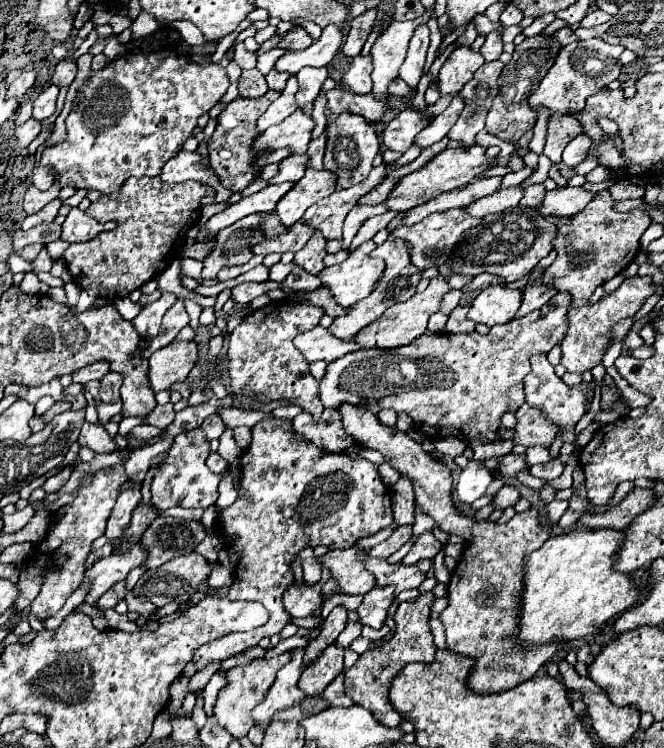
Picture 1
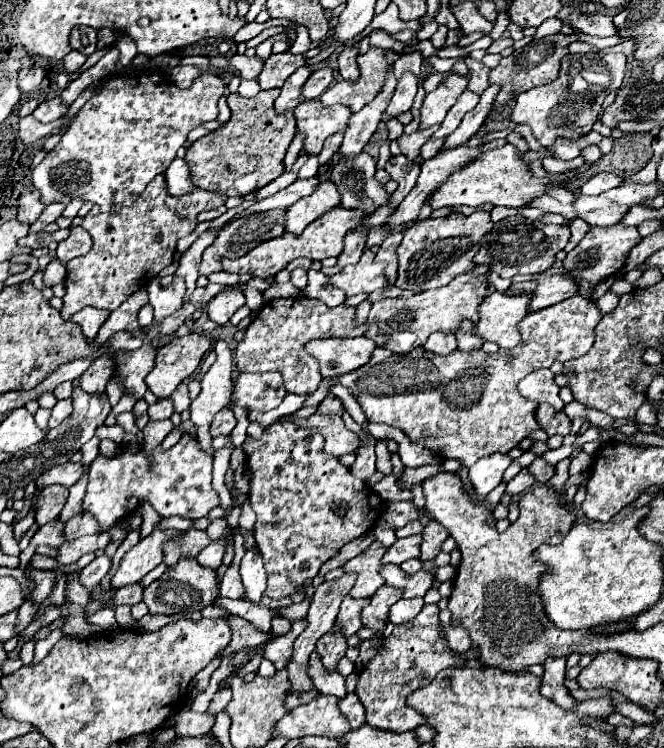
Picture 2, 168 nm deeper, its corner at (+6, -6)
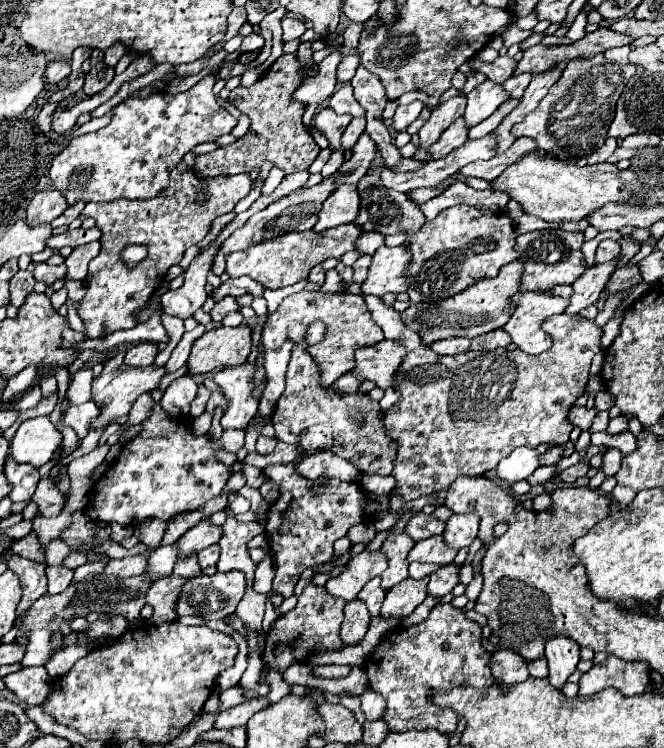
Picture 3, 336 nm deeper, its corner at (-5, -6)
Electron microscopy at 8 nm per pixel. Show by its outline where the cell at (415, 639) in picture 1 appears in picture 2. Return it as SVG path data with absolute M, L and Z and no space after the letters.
M425 604L423 610L411 622L395 626L393 634L385 640L379 654L359 674L355 694L365 706L365 716L369 726L375 726L379 730L391 730L391 732L409 732L425 724L425 718L413 708L409 708L405 704L405 698L413 690L429 684L443 668L465 666L463 658L457 658L449 652L445 640L439 636L439 626L441 626L439 606Z

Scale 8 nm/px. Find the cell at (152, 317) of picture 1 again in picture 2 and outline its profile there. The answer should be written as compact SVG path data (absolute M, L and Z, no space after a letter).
M155 278L147 286L147 292L149 292L149 302L155 308L153 322L159 324L161 320L165 320L167 316L171 316L173 312L177 312L181 308L181 304L183 304L181 300L185 294L185 282L181 278L175 278L173 284L161 286L159 278Z

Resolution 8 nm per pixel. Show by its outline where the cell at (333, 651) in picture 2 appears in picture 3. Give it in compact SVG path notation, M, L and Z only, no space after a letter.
M350 600L344 606L344 622L342 622L342 630L340 630L340 638L344 640L346 646L350 644L358 644L364 634L368 632L368 622L370 622L370 614L368 608L362 600Z

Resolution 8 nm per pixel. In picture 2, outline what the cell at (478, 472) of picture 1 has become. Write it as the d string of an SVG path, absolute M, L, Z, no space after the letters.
M493 454L477 460L469 468L469 482L477 498L485 498L501 482L501 476L509 464L511 464L511 458L507 454Z

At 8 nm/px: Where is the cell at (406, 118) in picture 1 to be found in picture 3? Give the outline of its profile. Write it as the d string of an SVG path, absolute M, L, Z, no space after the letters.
M456 118L450 128L440 136L440 140L436 144L432 144L432 148L428 150L432 154L432 158L444 158L448 156L452 150L460 148L464 142L468 140L468 126L464 118Z

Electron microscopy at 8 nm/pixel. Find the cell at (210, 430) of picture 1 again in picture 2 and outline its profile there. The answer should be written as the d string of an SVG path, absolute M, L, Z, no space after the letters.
M229 406L227 408L223 408L215 418L213 418L213 422L211 422L211 436L215 438L215 436L219 436L219 434L231 434L231 430L235 428L235 424L237 424L237 420L235 420L235 416L233 416L233 412L229 410Z

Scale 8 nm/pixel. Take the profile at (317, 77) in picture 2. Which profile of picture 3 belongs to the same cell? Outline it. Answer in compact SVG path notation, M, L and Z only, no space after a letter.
M344 56L344 60L340 62L340 68L338 68L338 82L350 82L358 64L360 64L358 56Z

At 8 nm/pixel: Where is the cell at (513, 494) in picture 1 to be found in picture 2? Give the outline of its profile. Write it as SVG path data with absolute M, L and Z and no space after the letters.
M521 470L513 480L509 480L505 492L507 492L509 496L515 496L515 494L527 490L531 484L533 484L533 476L531 476L527 470Z

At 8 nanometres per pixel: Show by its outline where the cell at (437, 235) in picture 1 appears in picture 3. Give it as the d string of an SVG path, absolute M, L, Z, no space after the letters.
M466 204L442 211L408 238L412 264L408 296L412 304L440 302L460 294L482 278L498 276L500 268L520 256L516 250L516 232L504 212L480 210Z

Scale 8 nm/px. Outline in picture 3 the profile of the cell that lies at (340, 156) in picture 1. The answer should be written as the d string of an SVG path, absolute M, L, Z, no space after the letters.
M366 174L360 182L360 214L356 218L356 224L366 232L366 230L378 230L384 234L398 234L398 232L406 232L412 234L416 230L420 230L420 226L426 222L422 210L418 208L418 204L414 204L408 194L396 192L396 190L386 190L380 182L378 174Z

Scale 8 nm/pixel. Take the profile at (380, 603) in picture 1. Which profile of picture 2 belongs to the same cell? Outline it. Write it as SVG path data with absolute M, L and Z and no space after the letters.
M381 586L381 590L371 596L369 606L361 610L361 622L365 628L371 628L373 632L381 632L385 628L385 620L389 616L389 608L401 600L401 590L391 586Z

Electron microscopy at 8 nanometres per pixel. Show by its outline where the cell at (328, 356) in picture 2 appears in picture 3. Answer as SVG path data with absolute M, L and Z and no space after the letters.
M382 340L372 348L362 348L356 352L356 368L352 372L364 380L376 382L380 388L390 388L394 386L394 376L404 358L406 350L402 344L394 340Z

